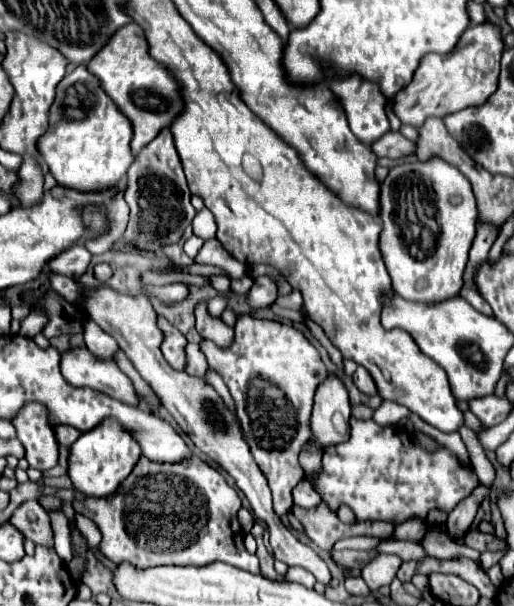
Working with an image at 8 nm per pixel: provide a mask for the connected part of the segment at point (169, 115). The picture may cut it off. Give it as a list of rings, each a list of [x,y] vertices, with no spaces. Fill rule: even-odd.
[[[135,23],[121,27],[121,31],[117,31],[117,35],[113,35],[113,39],[109,39],[109,43],[85,67],[101,81],[103,91],[115,101],[119,111],[129,117],[133,125],[133,155],[137,155],[149,143],[149,139],[153,139],[163,127],[167,127],[183,109],[177,83],[171,79],[169,71],[163,65],[149,57],[145,35]]]

